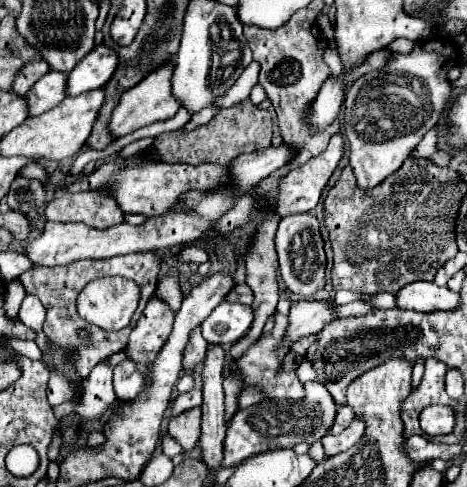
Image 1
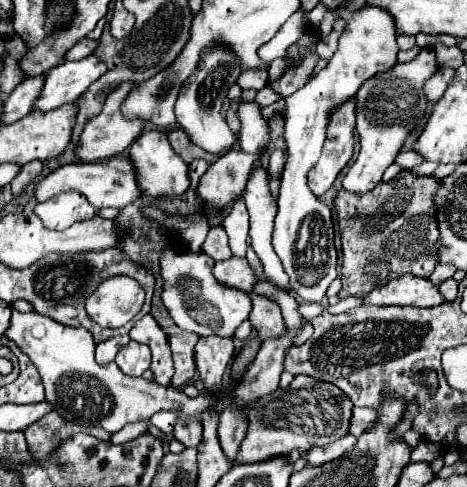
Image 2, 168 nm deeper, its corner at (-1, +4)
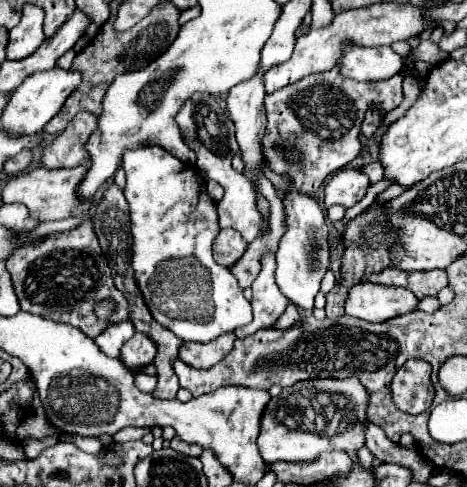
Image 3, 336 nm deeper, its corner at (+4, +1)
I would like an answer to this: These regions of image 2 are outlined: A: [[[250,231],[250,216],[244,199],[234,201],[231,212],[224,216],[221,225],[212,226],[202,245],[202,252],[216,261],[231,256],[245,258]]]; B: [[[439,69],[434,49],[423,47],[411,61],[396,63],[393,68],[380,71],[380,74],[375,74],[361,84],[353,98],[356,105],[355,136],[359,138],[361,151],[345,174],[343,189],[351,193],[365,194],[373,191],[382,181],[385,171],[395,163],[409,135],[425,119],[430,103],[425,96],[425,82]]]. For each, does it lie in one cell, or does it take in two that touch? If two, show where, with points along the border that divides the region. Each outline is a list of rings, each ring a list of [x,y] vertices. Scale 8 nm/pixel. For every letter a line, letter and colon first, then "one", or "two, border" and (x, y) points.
A: two, border (222, 225), (227, 240), (232, 255)
B: one

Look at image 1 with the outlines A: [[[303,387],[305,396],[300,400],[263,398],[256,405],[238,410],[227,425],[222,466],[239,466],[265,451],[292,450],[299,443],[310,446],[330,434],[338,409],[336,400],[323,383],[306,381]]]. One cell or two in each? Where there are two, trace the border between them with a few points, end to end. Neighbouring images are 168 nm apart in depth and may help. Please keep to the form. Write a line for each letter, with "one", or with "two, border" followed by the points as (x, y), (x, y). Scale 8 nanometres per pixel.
A: one

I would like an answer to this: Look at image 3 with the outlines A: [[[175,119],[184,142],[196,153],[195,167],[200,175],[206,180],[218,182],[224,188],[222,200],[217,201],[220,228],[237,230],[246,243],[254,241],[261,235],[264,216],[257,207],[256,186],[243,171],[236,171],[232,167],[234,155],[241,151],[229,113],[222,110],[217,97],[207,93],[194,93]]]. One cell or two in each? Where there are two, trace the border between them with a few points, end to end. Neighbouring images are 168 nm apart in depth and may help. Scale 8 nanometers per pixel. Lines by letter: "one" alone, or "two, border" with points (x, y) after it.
A: one

